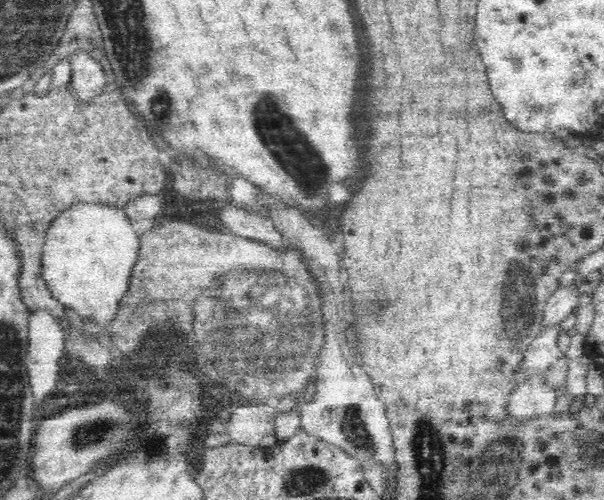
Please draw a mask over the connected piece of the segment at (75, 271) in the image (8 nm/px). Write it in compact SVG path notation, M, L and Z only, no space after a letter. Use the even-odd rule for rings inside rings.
M74 202L65 207L49 223L42 255L43 277L49 291L63 306L71 308L86 321L93 321L103 330L113 320L119 299L129 288L130 274L137 262L139 239L125 209L111 203Z

